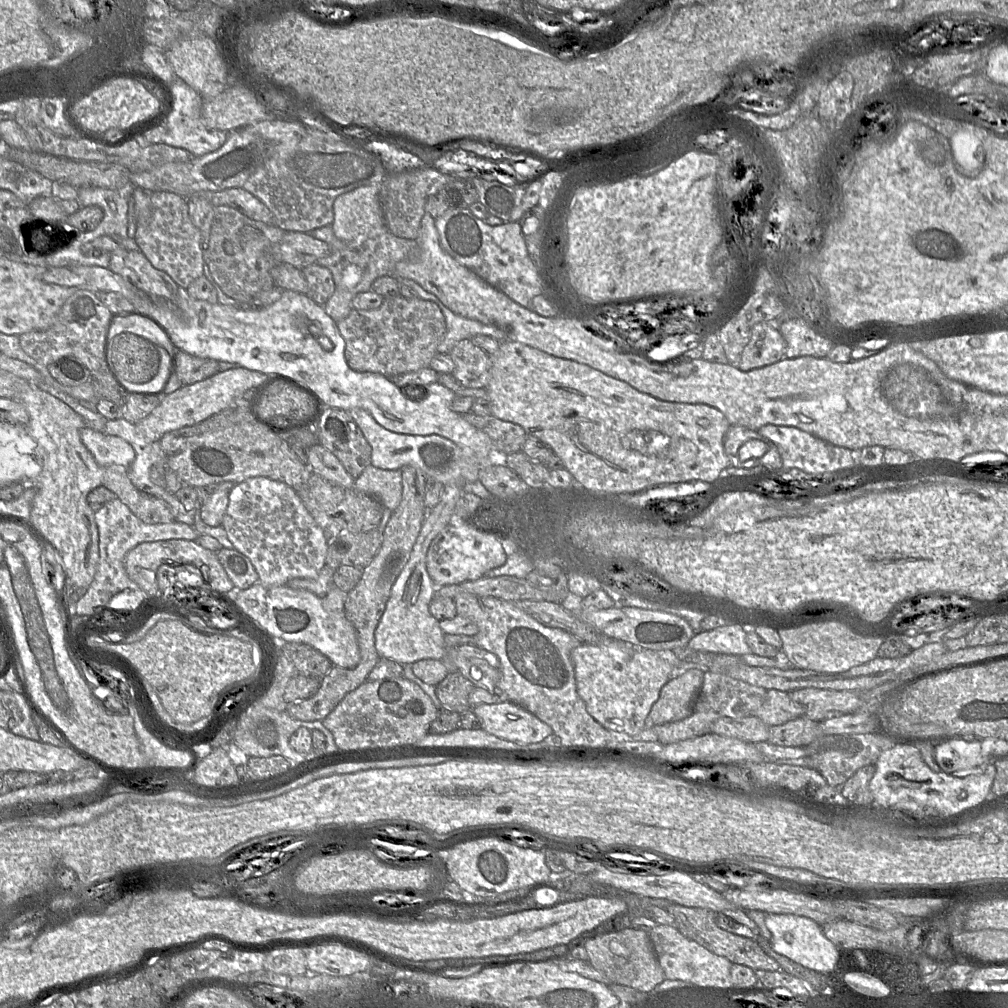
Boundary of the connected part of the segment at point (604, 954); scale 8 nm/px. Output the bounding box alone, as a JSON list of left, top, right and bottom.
[584,928,665,993]

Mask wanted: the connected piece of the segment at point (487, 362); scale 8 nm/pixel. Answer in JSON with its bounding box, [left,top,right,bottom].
[450,339,492,388]

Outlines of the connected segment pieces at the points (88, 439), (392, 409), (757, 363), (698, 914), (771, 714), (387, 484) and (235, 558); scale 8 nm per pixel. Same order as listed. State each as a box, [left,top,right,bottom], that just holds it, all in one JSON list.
[[80,427,135,468],[64,266,496,465],[731,322,786,371],[667,904,781,971],[757,690,804,726],[354,464,402,511],[216,547,259,589]]

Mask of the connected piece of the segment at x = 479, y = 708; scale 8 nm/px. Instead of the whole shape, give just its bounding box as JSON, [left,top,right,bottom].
[471,701,553,745]

